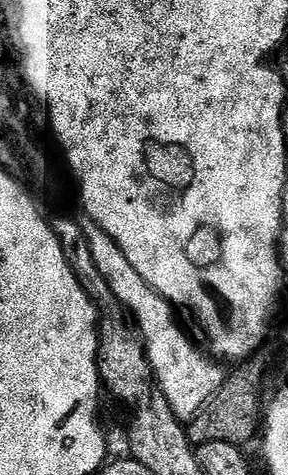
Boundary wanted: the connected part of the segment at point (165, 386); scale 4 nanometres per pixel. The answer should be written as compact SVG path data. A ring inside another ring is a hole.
M94 227L89 230L88 236L92 247L92 259L96 259L96 267L100 267L100 275L108 279L108 287L116 291L122 304L136 318L136 328L141 336L142 344L146 347L146 357L150 360L154 380L164 391L170 410L179 419L194 418L201 412L203 405L217 392L218 386L224 380L224 371L222 373L220 366L213 365L213 363L218 363L211 360L205 352L202 354L190 342L188 334L182 333L181 327L174 322L173 315L175 314L171 306L149 285L146 285L144 279L140 279L132 263L124 259L124 255L118 250L118 245L107 233ZM136 316L138 316L138 321Z

